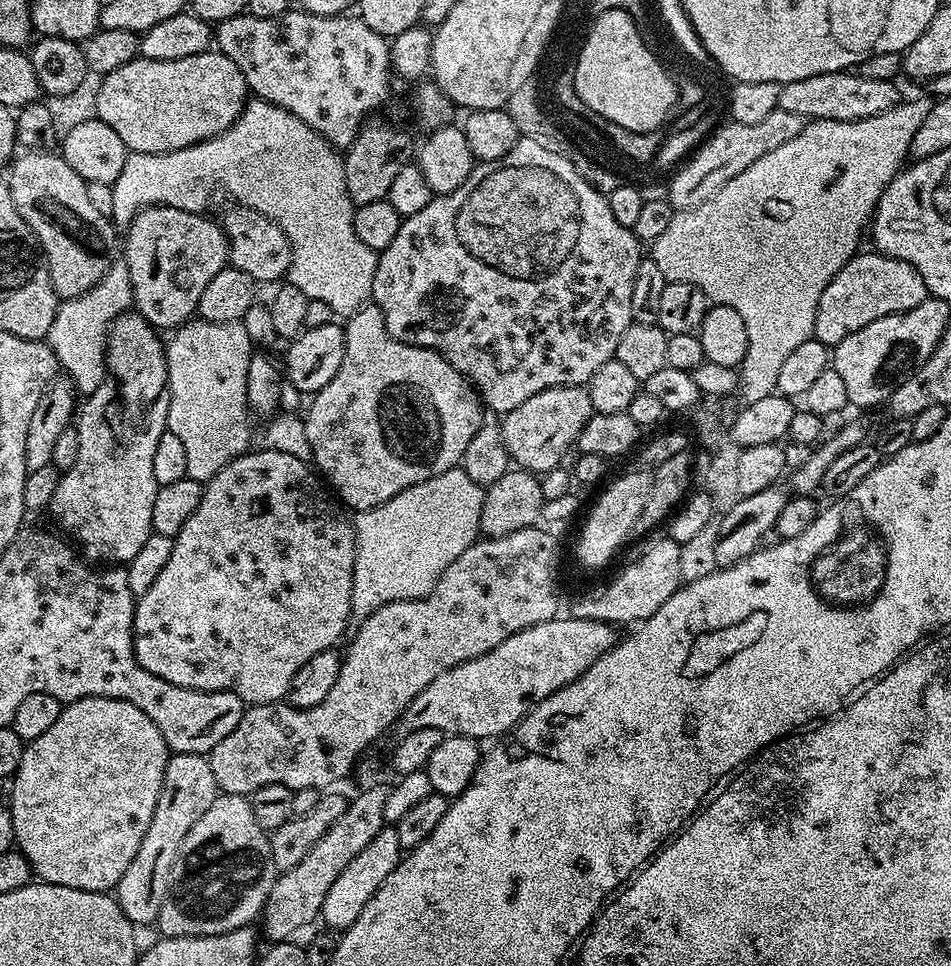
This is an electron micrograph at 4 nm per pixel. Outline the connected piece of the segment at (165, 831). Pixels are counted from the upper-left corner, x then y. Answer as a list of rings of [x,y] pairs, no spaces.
[[[181,752],[169,755],[162,778],[162,790],[158,794],[158,806],[154,806],[154,818],[150,818],[146,838],[142,838],[142,846],[138,846],[134,862],[126,866],[126,874],[122,874],[114,889],[122,914],[126,914],[132,925],[155,925],[159,921],[162,902],[166,902],[172,863],[176,860],[178,846],[182,846],[182,838],[186,838],[190,826],[194,826],[194,822],[198,822],[198,818],[206,814],[210,802],[214,802],[217,795],[214,770],[210,770],[207,755]]]

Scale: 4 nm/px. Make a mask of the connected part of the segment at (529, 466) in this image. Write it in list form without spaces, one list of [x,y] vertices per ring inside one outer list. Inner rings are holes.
[[[547,388],[534,398],[526,398],[522,406],[503,413],[504,424],[499,425],[511,463],[525,472],[543,474],[565,463],[564,455],[579,441],[582,426],[594,415],[588,389]]]

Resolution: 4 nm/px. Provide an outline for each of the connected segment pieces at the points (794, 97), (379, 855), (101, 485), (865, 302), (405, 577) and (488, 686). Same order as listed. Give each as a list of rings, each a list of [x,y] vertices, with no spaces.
[[[856,70],[827,72],[826,74],[814,74],[810,78],[798,78],[794,82],[780,85],[778,102],[782,110],[790,110],[790,114],[798,114],[809,121],[854,122],[862,118],[886,114],[886,110],[895,108],[901,103],[902,95],[900,96],[896,86],[890,80],[862,78]]]
[[[383,827],[330,885],[330,891],[326,893],[326,902],[322,902],[319,915],[322,924],[324,920],[323,927],[328,930],[343,930],[350,927],[358,918],[358,914],[362,914],[362,906],[366,906],[366,902],[370,902],[378,886],[382,886],[382,882],[390,878],[390,874],[398,867],[401,859],[402,849],[395,827]]]
[[[135,310],[123,312],[112,323],[111,328],[108,330],[108,354],[106,357],[104,384],[98,386],[98,390],[94,390],[91,396],[87,397],[79,405],[78,419],[74,424],[78,430],[78,462],[74,462],[74,466],[70,466],[70,470],[61,475],[58,490],[54,490],[54,498],[48,503],[47,511],[49,513],[52,512],[53,518],[65,528],[63,531],[79,545],[83,555],[92,562],[107,562],[112,566],[127,565],[128,561],[134,558],[134,554],[138,554],[138,550],[142,550],[142,545],[145,544],[146,538],[150,538],[153,534],[152,515],[154,514],[154,498],[158,487],[154,478],[154,450],[158,446],[158,438],[162,438],[162,434],[168,426],[168,401],[161,398],[165,395],[168,387],[168,357],[166,355],[165,341],[163,339],[160,341],[160,336],[161,333],[153,328],[152,324]]]
[[[875,250],[863,252],[853,256],[842,270],[838,270],[838,274],[834,274],[830,286],[826,286],[826,290],[822,290],[822,298],[818,298],[812,334],[829,346],[835,346],[846,338],[846,334],[854,334],[854,330],[862,330],[862,326],[870,326],[870,322],[878,318],[909,312],[929,299],[930,293],[926,282],[922,282],[922,274],[918,274],[910,262],[883,256]]]
[[[457,466],[430,478],[426,482],[418,482],[402,494],[382,502],[365,512],[355,513],[354,527],[356,529],[356,557],[354,558],[354,586],[352,592],[384,594],[384,601],[420,600],[434,590],[438,578],[481,535],[480,515],[485,489],[479,484],[470,482],[463,467]]]
[[[557,616],[527,627],[494,646],[494,650],[438,674],[406,706],[398,721],[399,731],[433,728],[449,736],[470,736],[477,742],[503,737],[536,702],[576,681],[608,652],[618,642],[616,632],[613,625],[577,616]]]

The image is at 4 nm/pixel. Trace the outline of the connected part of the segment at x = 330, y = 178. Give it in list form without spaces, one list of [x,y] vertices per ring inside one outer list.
[[[249,99],[240,119],[235,120],[227,130],[209,140],[186,146],[182,150],[146,154],[129,152],[122,174],[112,186],[114,194],[114,214],[111,219],[117,225],[132,223],[136,213],[143,208],[153,208],[161,204],[187,212],[200,212],[215,194],[216,188],[225,188],[233,196],[237,205],[253,208],[266,218],[270,218],[286,234],[292,247],[292,265],[288,267],[287,283],[298,286],[306,298],[326,302],[337,317],[353,316],[369,303],[374,282],[374,270],[378,253],[370,250],[354,234],[354,214],[356,208],[346,190],[346,174],[341,153],[318,135],[302,118],[294,118],[281,108],[275,108],[265,100]]]

